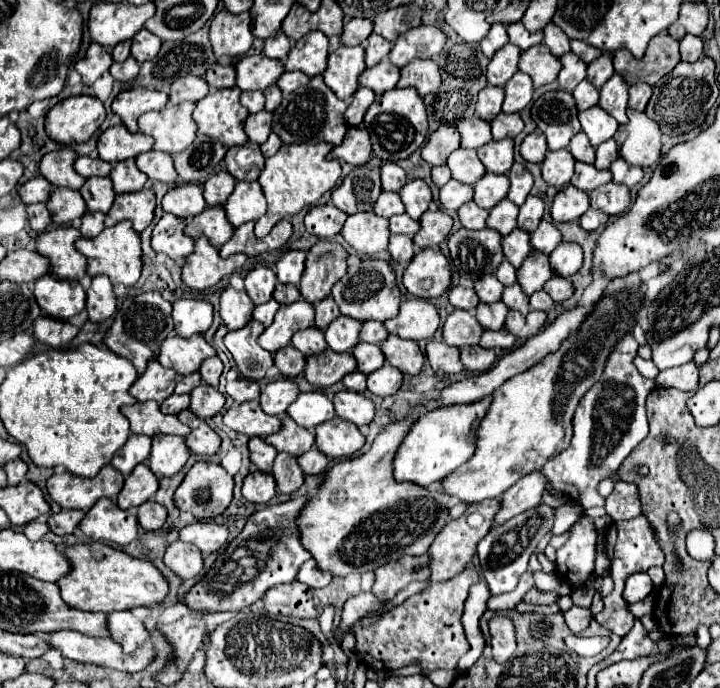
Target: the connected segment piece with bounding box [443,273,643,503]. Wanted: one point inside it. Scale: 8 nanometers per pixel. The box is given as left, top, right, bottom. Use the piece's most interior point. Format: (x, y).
(529, 421)

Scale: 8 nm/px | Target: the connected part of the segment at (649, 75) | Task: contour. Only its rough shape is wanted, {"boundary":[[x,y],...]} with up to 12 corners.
{"boundary":[[665,31],[641,59],[615,51],[615,71],[629,85],[655,85],[679,63],[679,43]]}

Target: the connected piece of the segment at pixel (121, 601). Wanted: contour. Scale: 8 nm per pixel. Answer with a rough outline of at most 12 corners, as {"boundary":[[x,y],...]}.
{"boundary":[[73,545],[63,601],[95,613],[161,603],[169,581],[111,545]]}

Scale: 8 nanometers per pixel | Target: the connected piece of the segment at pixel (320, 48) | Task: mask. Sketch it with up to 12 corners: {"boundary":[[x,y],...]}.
{"boundary":[[311,31],[291,49],[285,69],[321,75],[329,41]]}

